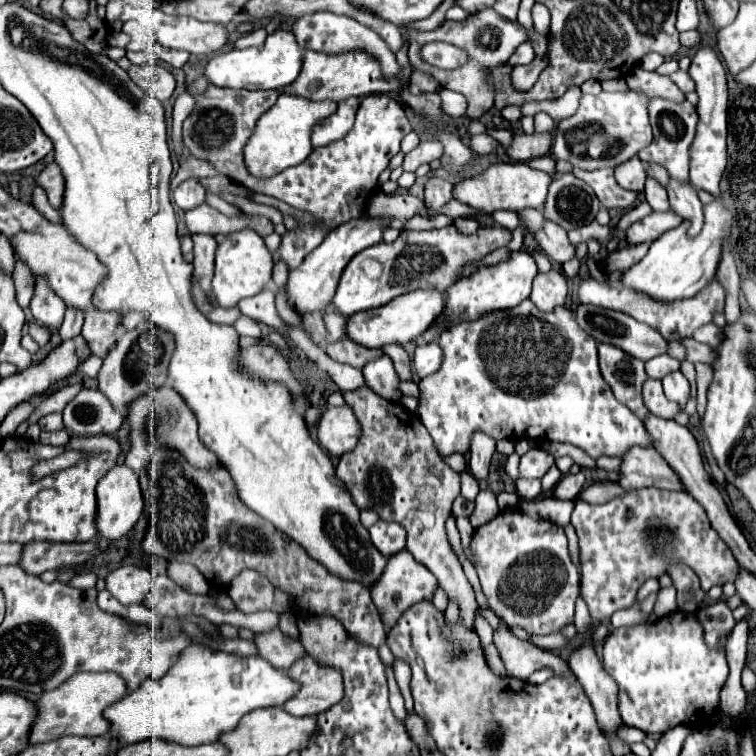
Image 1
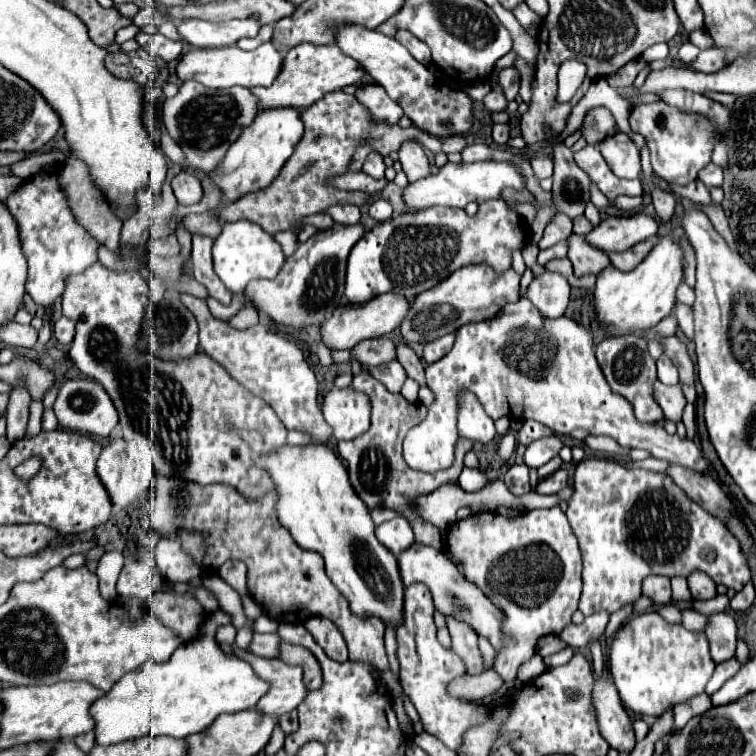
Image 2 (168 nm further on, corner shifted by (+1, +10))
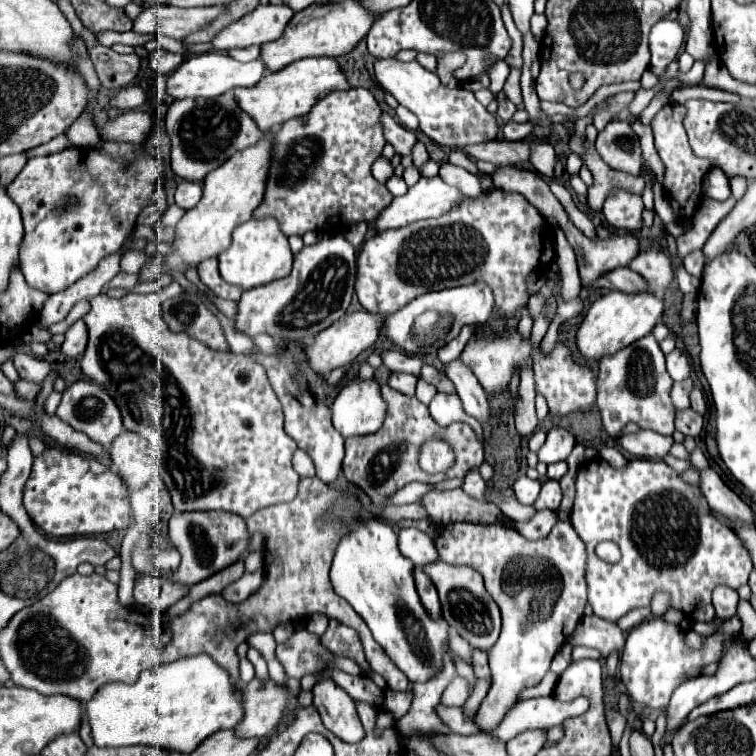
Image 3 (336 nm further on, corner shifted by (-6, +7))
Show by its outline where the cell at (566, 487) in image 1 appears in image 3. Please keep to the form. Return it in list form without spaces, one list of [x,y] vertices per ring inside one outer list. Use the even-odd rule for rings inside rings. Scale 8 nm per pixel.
[[[545,481],[537,501],[533,503],[535,509],[557,509],[561,503],[561,487],[557,481]]]

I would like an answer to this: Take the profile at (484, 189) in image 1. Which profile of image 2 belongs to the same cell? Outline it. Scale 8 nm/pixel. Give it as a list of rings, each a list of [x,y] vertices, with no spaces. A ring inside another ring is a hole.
[[[486,160],[486,162],[472,162],[472,164],[454,164],[446,162],[438,174],[430,174],[426,178],[420,178],[416,182],[410,182],[402,190],[402,200],[408,210],[424,210],[432,206],[450,206],[450,208],[464,208],[468,202],[486,202],[492,198],[500,198],[502,188],[524,188],[524,180],[514,164],[508,162],[496,162],[496,160]]]

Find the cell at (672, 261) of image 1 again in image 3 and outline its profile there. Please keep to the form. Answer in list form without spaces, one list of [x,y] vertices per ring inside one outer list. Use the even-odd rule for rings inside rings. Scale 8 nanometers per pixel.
[[[611,289],[592,303],[588,310],[583,327],[577,331],[577,347],[589,359],[601,359],[603,355],[611,355],[637,339],[649,335],[653,327],[659,323],[665,311],[665,299],[659,291],[639,291],[639,293],[623,293]]]

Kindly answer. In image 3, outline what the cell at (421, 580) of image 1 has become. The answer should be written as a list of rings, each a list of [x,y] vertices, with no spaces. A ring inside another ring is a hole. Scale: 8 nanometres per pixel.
[[[445,561],[429,563],[423,567],[423,571],[437,587],[439,601],[443,607],[443,619],[449,623],[451,631],[461,635],[471,647],[489,651],[499,637],[501,613],[499,613],[499,607],[495,607],[493,599],[487,595],[483,587],[483,577],[479,575],[479,571],[465,565],[449,565]]]

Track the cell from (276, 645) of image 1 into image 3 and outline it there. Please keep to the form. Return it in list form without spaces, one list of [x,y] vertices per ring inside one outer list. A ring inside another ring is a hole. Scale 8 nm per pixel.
[[[323,671],[313,673],[319,683],[313,687],[313,705],[321,713],[325,727],[345,743],[363,739],[363,725],[355,711],[355,701]]]

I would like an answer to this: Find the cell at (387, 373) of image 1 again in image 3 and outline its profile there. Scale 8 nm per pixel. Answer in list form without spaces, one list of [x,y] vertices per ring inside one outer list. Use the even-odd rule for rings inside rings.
[[[391,373],[389,375],[389,385],[395,391],[405,393],[405,395],[413,395],[415,393],[415,383],[417,383],[417,377],[409,375],[409,373]]]

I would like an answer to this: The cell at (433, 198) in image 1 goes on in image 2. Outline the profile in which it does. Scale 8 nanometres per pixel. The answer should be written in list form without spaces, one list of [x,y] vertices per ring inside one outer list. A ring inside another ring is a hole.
[[[406,140],[404,144],[400,144],[398,160],[400,160],[402,170],[404,170],[404,174],[408,176],[410,182],[420,180],[420,176],[430,174],[430,164],[428,164],[428,158],[426,158],[420,142]]]

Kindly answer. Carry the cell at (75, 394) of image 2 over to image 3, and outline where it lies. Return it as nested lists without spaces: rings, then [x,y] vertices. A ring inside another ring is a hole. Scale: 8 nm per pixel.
[[[77,381],[63,391],[63,399],[57,407],[57,417],[67,425],[71,425],[75,431],[83,431],[91,441],[103,447],[107,447],[123,431],[121,413],[115,401],[109,397],[109,393],[101,385],[91,381]]]

